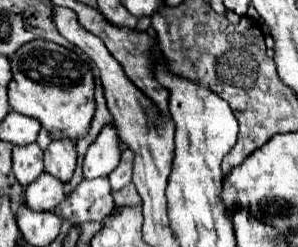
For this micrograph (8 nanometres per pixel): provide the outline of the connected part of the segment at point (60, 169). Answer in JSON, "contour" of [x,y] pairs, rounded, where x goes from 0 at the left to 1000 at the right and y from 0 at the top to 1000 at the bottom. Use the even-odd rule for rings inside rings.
{"contour":[[[171,571],[171,587],[151,603],[151,700],[191,717],[205,741],[232,741],[252,692],[252,579],[245,571]]]}

